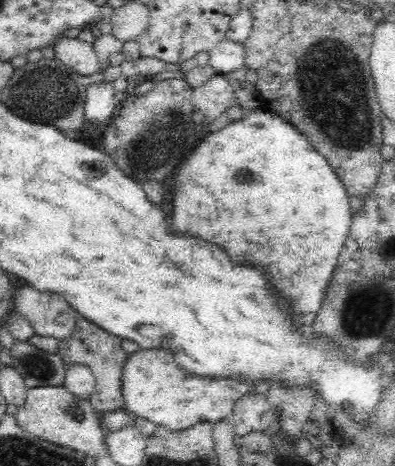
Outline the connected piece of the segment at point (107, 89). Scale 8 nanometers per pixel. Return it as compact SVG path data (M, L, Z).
M110 81L90 85L84 101L84 119L96 125L109 122L118 110L114 103L114 94L115 91Z

